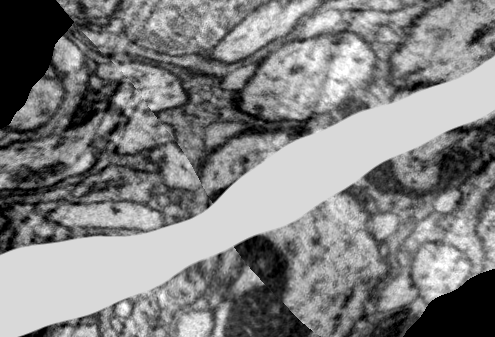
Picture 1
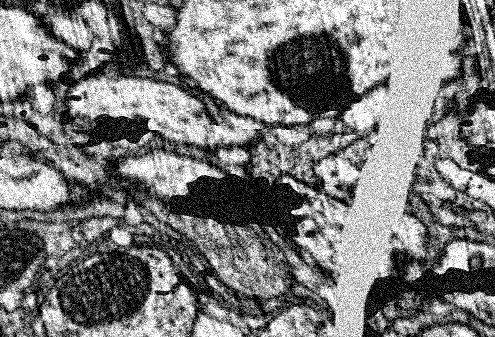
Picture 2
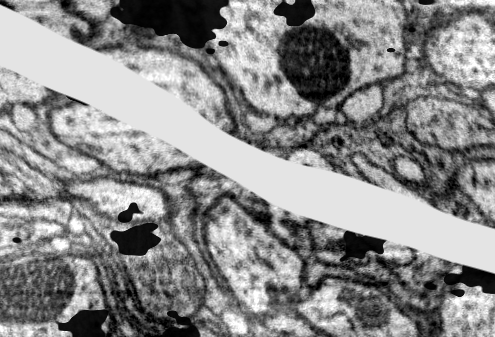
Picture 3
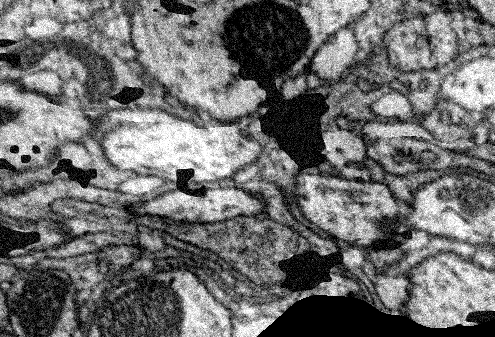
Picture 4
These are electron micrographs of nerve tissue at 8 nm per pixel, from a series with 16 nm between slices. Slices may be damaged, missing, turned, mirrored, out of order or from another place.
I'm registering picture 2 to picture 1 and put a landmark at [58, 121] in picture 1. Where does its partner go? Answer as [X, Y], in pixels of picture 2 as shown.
[443, 315]

